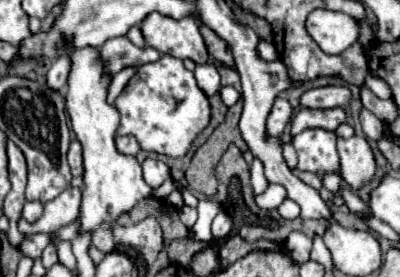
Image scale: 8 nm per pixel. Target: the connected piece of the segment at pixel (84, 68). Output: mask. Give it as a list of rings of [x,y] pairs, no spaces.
[[[64,36],[64,42],[66,42],[66,54],[72,62],[72,68],[70,68],[70,74],[68,74],[68,92],[66,92],[66,112],[70,116],[70,124],[72,124],[72,130],[76,134],[76,138],[80,140],[82,148],[84,148],[84,198],[82,198],[82,210],[80,210],[80,224],[82,224],[82,230],[80,232],[86,232],[86,230],[92,230],[92,244],[102,250],[102,252],[112,252],[116,242],[114,242],[114,236],[110,232],[110,226],[112,222],[122,214],[122,212],[128,212],[132,206],[136,206],[136,202],[140,202],[140,198],[150,198],[152,196],[152,188],[144,182],[142,178],[142,168],[138,164],[138,160],[134,156],[126,156],[126,154],[120,154],[116,144],[114,144],[114,138],[116,138],[116,130],[118,130],[118,120],[120,120],[120,114],[116,110],[114,104],[108,104],[106,96],[108,96],[108,86],[112,82],[112,74],[108,74],[104,70],[104,62],[102,62],[102,56],[100,56],[100,50],[98,48],[92,48],[92,46],[84,46],[84,48],[76,48],[72,44],[72,36]]]

